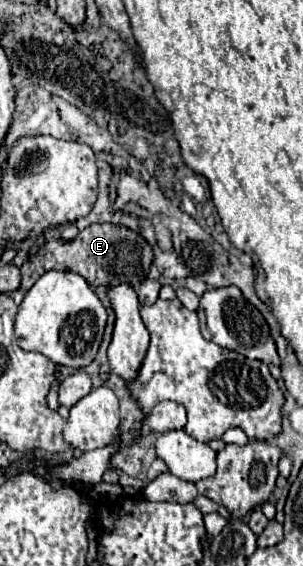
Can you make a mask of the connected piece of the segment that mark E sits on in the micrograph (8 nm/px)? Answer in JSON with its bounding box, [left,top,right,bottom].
[21,224,153,290]

